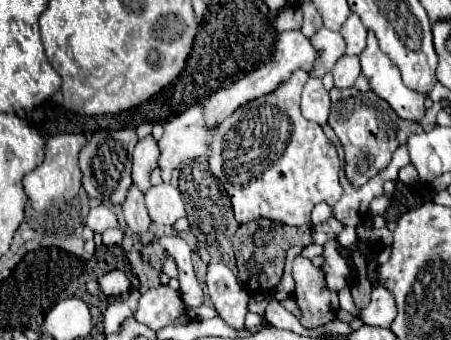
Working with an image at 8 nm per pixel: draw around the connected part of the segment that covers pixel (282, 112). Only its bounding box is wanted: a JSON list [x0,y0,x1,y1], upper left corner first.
[208,70,342,226]

